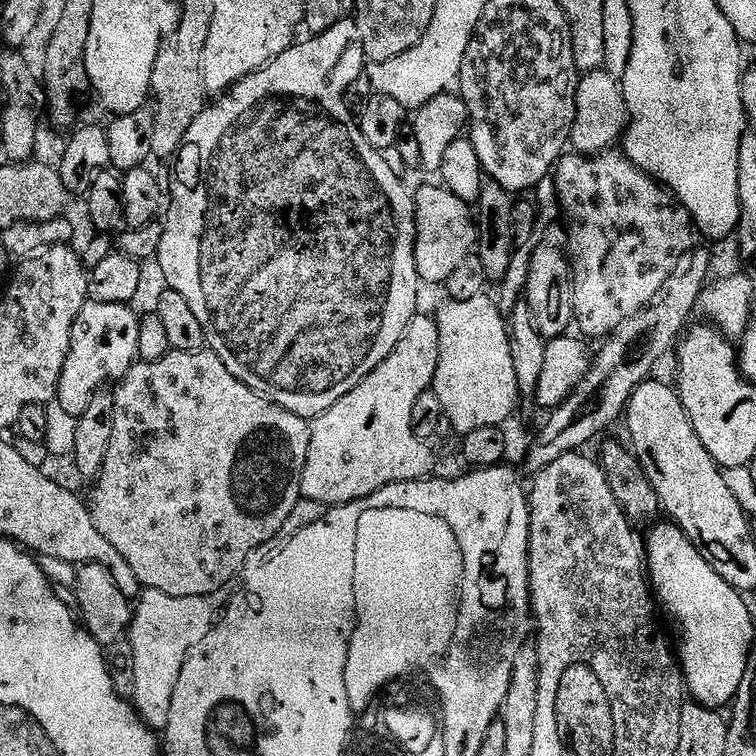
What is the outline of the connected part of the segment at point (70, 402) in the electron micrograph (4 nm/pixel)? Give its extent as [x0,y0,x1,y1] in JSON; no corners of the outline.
[55,300,140,417]

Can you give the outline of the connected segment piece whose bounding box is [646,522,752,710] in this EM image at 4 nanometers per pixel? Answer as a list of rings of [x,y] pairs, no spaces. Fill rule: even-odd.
[[[671,522],[660,524],[646,536],[646,575],[651,591],[664,608],[680,623],[680,648],[678,644],[678,663],[684,674],[684,682],[691,699],[697,704],[717,710],[731,705],[736,698],[736,690],[748,675],[748,655],[752,652],[752,612],[743,595],[730,586],[702,558],[700,551],[686,538],[678,525]]]

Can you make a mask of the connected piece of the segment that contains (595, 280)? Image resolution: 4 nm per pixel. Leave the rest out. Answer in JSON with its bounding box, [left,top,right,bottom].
[554,150,692,338]

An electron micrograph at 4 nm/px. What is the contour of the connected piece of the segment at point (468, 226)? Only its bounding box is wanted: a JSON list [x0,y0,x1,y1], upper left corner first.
[415,183,474,286]

